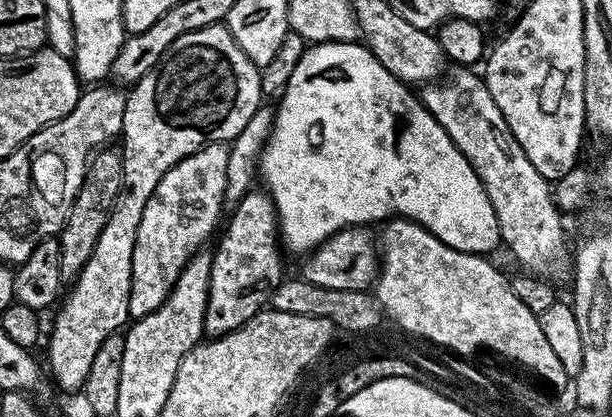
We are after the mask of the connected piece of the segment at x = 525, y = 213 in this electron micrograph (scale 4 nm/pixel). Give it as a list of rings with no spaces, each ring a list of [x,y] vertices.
[[[455,68],[452,74],[440,77],[438,80],[424,85],[421,90],[423,106],[445,128],[449,140],[463,155],[465,160],[477,172],[485,192],[489,196],[489,204],[493,204],[493,212],[497,216],[499,225],[499,237],[502,245],[508,246],[512,254],[525,266],[528,271],[539,276],[551,276],[549,274],[568,273],[569,248],[567,252],[567,238],[563,235],[563,218],[558,206],[555,205],[555,195],[552,183],[533,164],[529,164],[529,156],[517,144],[517,136],[509,132],[509,124],[505,124],[505,116],[501,116],[501,108],[497,108],[493,96],[489,96],[489,88],[482,77],[475,75],[471,68]]]

